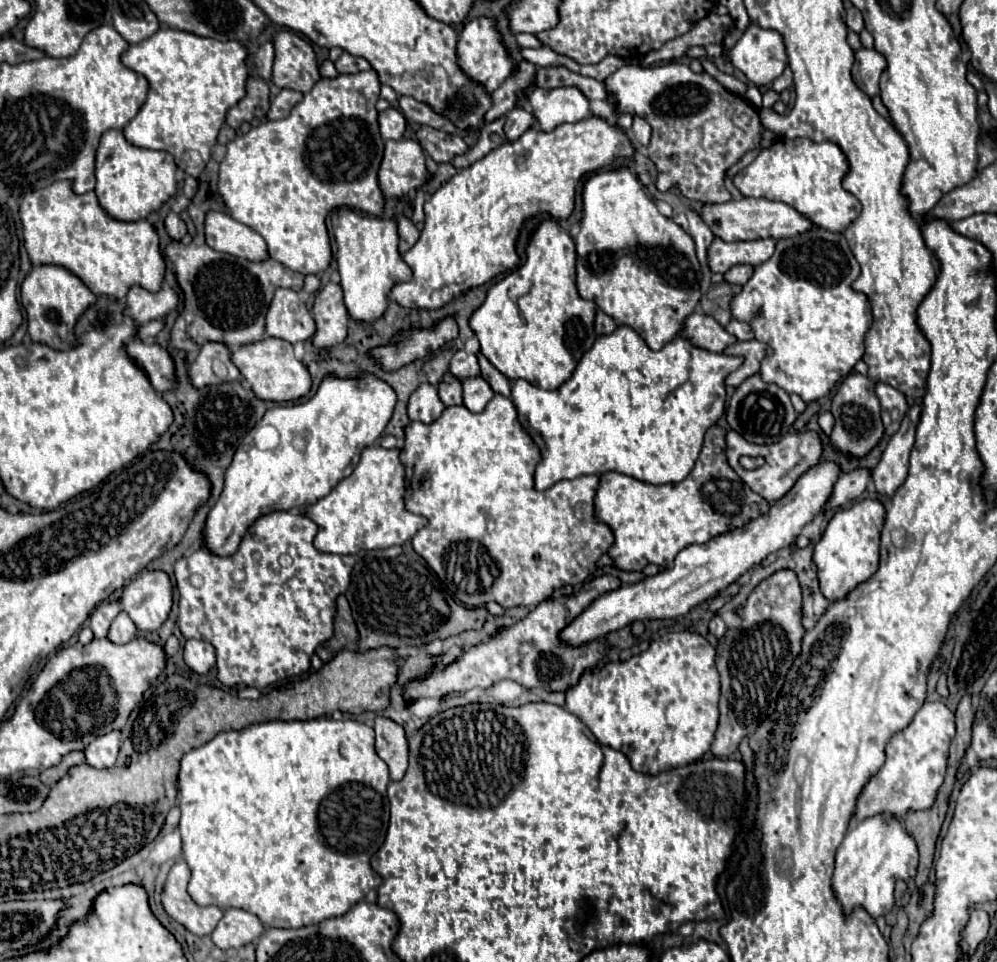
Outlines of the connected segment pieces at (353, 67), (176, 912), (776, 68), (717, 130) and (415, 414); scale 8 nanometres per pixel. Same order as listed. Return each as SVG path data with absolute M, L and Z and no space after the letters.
M343 53L343 55L335 61L335 69L337 69L341 75L351 75L351 73L367 71L367 69L371 69L371 65L369 65L369 61L363 59L363 57L355 57L355 55Z
M177 861L163 885L161 905L177 923L181 923L193 935L209 935L221 919L223 911L219 907L199 907L187 893L189 883L189 867L185 861Z
M749 25L743 37L727 53L731 65L757 87L771 85L785 69L785 45L777 31Z
M667 63L651 69L639 65L623 65L605 79L605 91L607 91L607 103L609 103L609 93L613 95L615 115L623 115L623 113L639 115L651 125L653 135L647 147L647 155L657 165L659 191L669 191L673 185L677 185L687 199L697 199L701 203L725 203L731 199L723 183L723 175L747 151L759 145L761 135L765 131L761 127L757 111L743 97L727 91L721 83L717 83L707 73L701 75L693 73L685 63Z
M421 383L411 399L409 399L409 419L411 421L421 421L421 423L431 423L443 413L445 405L437 395L437 389L429 383Z

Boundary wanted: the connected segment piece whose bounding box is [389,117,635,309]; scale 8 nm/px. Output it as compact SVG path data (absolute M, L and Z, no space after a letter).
M599 117L565 123L551 133L531 127L517 143L503 143L467 169L461 169L447 181L447 185L437 189L431 199L425 201L425 227L419 241L405 253L405 263L411 267L413 277L407 283L397 283L389 295L405 309L441 309L467 289L485 285L499 273L515 269L519 263L515 239L523 221L535 213L549 213L553 219L567 219L573 211L573 191L579 177L609 165L617 157L631 157L633 151L635 147L627 133Z

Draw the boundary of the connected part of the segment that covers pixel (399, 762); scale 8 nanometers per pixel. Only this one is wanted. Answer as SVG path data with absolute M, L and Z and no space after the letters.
M377 715L373 729L375 729L375 751L387 763L391 781L403 779L409 755L403 727L383 715Z

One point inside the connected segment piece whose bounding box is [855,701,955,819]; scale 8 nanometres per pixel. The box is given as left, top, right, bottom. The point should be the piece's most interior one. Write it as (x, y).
(916, 758)

